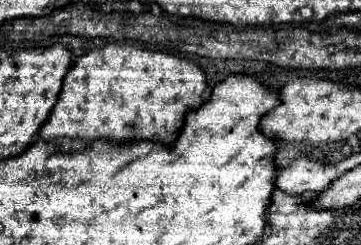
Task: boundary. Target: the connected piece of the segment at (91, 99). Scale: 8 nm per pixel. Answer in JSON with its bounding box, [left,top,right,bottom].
[41,44,207,142]

